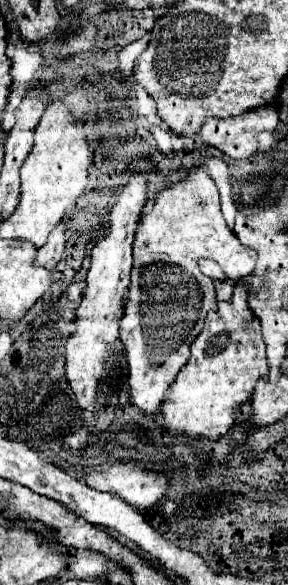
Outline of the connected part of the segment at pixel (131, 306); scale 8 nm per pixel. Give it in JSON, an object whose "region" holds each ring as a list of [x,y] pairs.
{"region":[[[205,168],[189,170],[189,176],[171,188],[163,190],[153,204],[153,208],[141,216],[139,230],[133,244],[133,270],[131,270],[131,286],[125,298],[125,316],[121,320],[121,340],[127,346],[127,362],[129,362],[129,394],[131,404],[137,406],[145,416],[157,414],[159,406],[165,398],[165,392],[179,374],[179,370],[189,360],[189,346],[195,336],[203,330],[203,320],[211,308],[217,308],[213,280],[201,274],[197,260],[211,258],[215,260],[225,274],[229,276],[229,284],[235,280],[249,276],[255,266],[255,252],[239,244],[237,236],[227,228],[225,218],[219,210],[219,194],[213,178],[205,172]]]}

